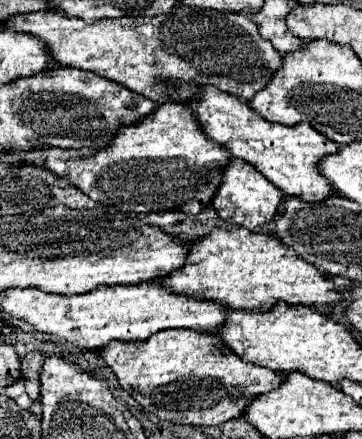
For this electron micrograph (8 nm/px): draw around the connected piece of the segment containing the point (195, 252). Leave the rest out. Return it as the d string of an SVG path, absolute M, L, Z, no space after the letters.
M244 227L214 229L190 247L186 265L160 281L176 293L190 297L216 299L232 309L268 311L280 301L286 305L334 305L342 301L330 275L306 263L294 249L286 247L278 237L252 233Z

